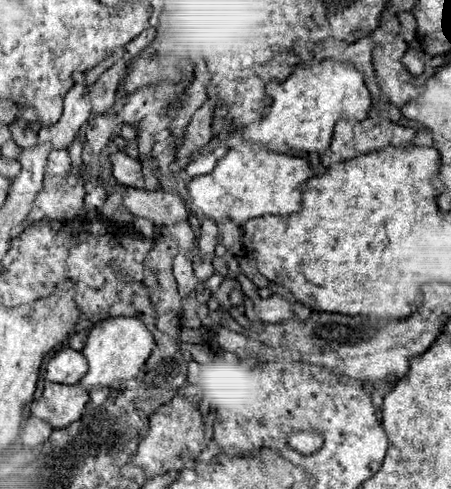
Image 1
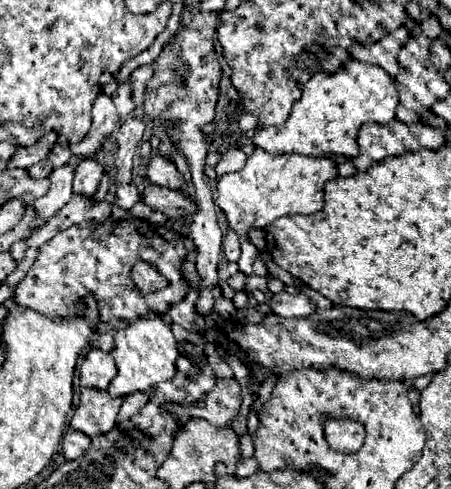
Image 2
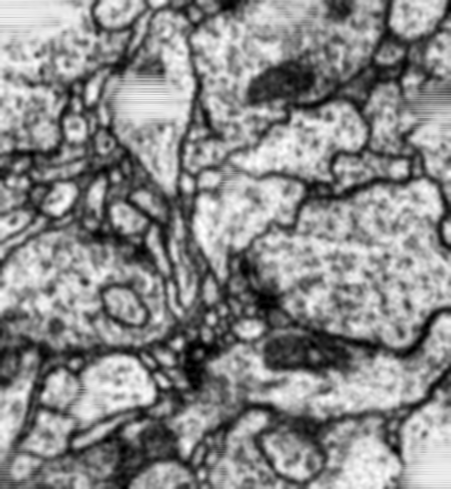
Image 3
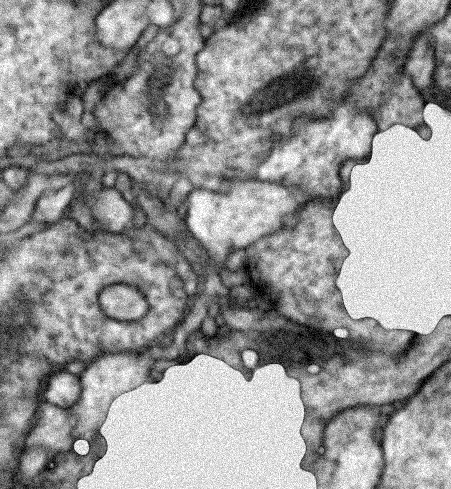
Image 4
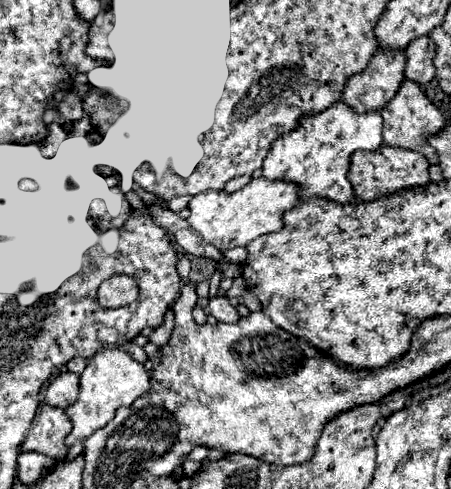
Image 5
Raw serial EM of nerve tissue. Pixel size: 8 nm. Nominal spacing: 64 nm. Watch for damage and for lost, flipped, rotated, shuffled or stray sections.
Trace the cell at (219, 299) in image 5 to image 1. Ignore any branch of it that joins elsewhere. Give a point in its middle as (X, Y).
(274, 311)

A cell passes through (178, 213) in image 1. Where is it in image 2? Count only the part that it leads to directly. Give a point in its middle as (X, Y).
(171, 202)

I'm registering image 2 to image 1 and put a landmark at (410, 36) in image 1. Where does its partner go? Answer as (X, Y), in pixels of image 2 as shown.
(434, 33)

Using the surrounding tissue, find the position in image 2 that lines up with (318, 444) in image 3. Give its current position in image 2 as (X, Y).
(358, 412)

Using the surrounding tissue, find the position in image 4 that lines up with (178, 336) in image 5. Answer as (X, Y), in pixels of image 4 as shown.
(187, 352)

